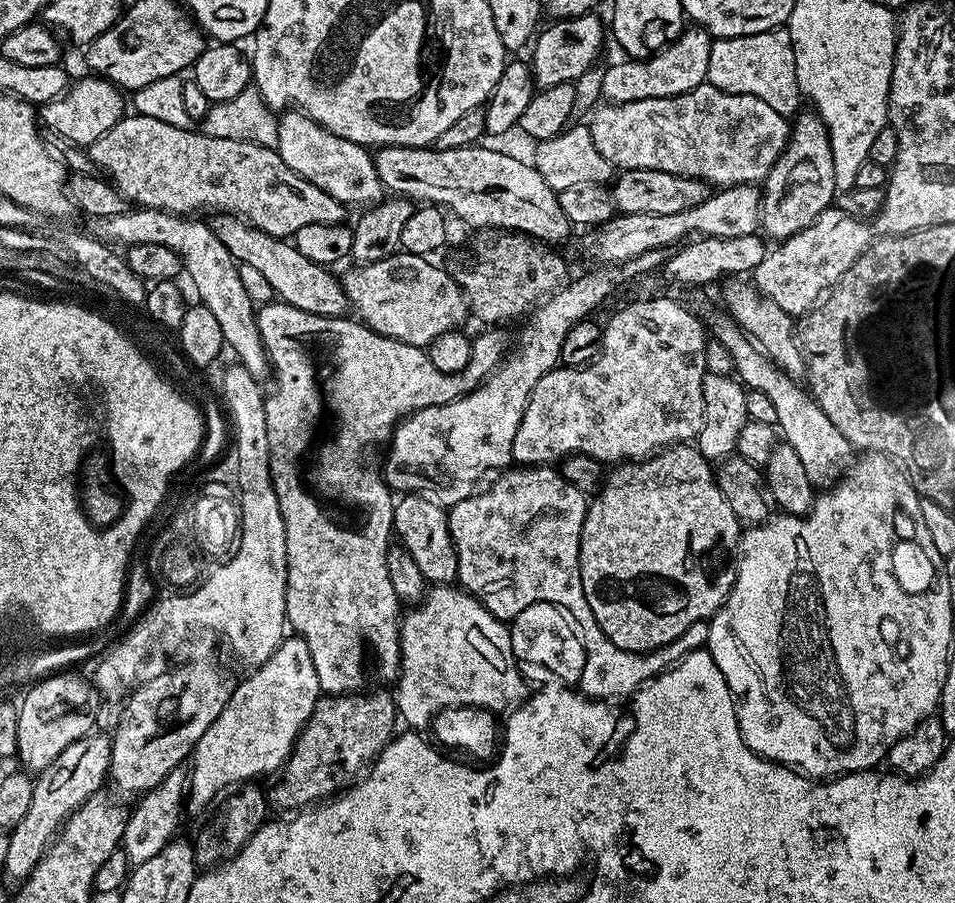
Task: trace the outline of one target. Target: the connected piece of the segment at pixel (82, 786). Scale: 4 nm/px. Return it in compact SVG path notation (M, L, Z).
M84 734L58 755L33 779L30 807L8 834L7 852L2 857L5 870L17 880L27 879L44 856L48 845L59 833L64 821L90 796L103 789L112 764L112 742L105 735Z

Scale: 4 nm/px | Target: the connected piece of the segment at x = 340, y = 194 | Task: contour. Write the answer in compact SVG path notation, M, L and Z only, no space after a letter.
M299 111L287 112L278 120L278 144L275 149L279 152L282 162L290 166L290 170L326 190L326 194L330 194L345 206L371 206L385 195L386 189L376 173L373 153L365 145L342 138L307 114L301 114Z

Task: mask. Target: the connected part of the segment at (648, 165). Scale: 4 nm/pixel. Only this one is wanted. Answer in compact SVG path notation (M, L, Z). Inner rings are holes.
M702 83L686 94L670 98L642 98L624 104L604 102L591 113L590 127L594 145L613 169L666 170L675 176L693 176L709 186L756 184L784 152L790 135L789 121L774 106L750 94L730 94L710 83Z

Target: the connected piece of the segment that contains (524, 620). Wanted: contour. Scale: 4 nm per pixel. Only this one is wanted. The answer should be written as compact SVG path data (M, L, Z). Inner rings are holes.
M532 603L510 622L509 632L511 652L525 681L536 682L538 686L572 686L579 683L585 669L584 642L565 609L552 603Z

